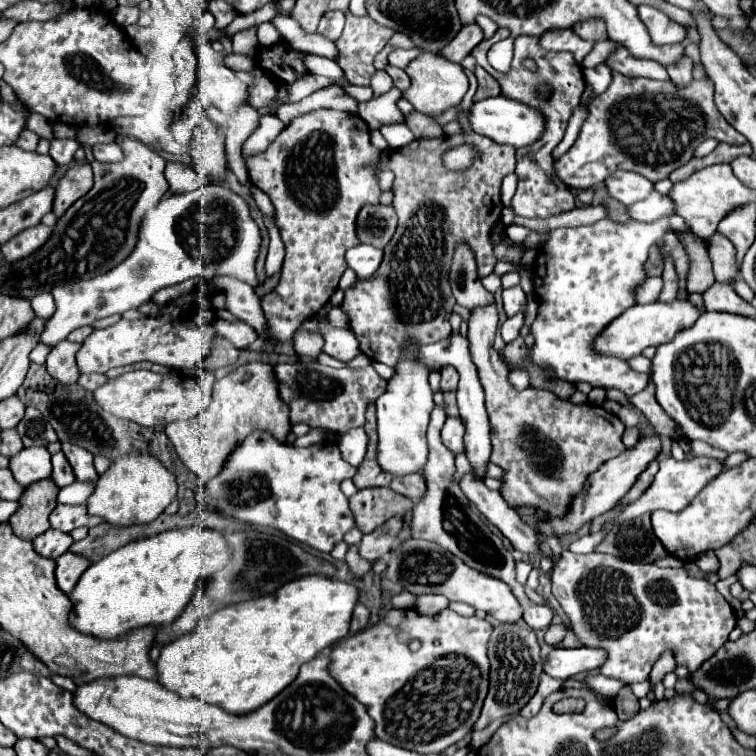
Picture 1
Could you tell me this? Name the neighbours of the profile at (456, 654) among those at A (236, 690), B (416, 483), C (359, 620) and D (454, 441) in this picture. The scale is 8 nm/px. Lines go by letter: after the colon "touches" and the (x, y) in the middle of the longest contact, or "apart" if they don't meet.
A: touches (337, 642)
B: apart
C: touches (359, 630)
D: apart

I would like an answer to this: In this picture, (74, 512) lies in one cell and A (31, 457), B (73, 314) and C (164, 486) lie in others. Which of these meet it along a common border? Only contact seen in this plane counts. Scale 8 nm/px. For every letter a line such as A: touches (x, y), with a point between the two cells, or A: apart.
A: apart
B: apart
C: touches (92, 515)

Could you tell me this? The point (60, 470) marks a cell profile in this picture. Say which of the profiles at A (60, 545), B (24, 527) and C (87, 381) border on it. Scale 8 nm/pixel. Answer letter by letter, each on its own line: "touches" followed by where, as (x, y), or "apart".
A: apart
B: touches (53, 483)
C: apart

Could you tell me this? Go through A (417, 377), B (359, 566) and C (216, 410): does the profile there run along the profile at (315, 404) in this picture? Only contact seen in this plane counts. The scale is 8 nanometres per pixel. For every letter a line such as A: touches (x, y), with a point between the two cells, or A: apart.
A: touches (382, 393)
B: apart
C: touches (280, 397)

